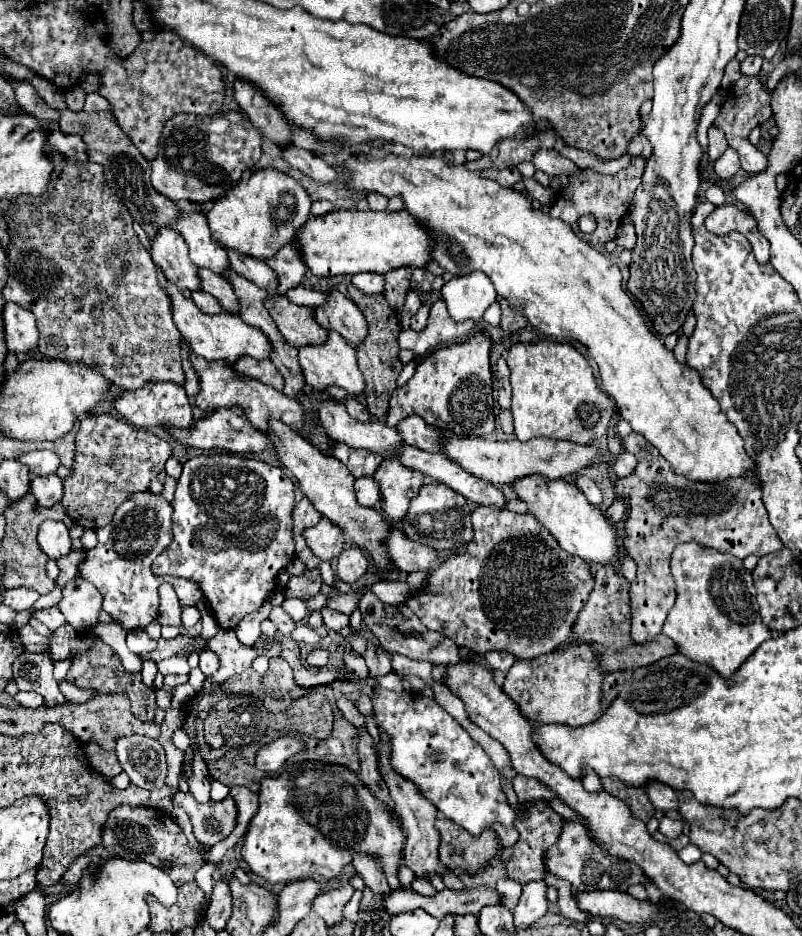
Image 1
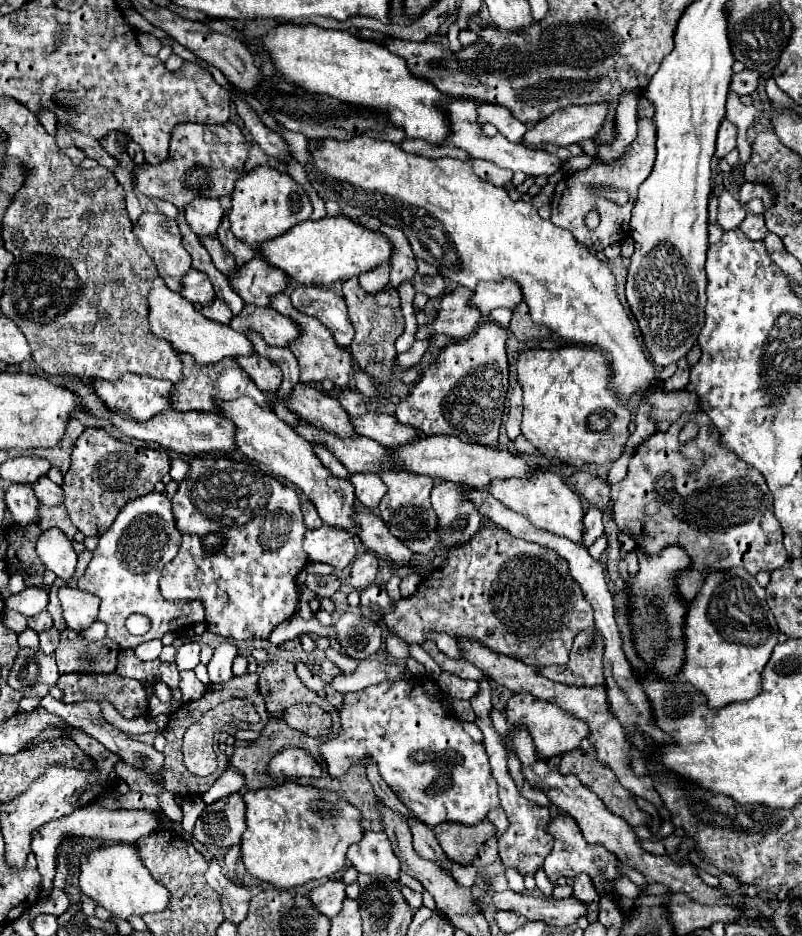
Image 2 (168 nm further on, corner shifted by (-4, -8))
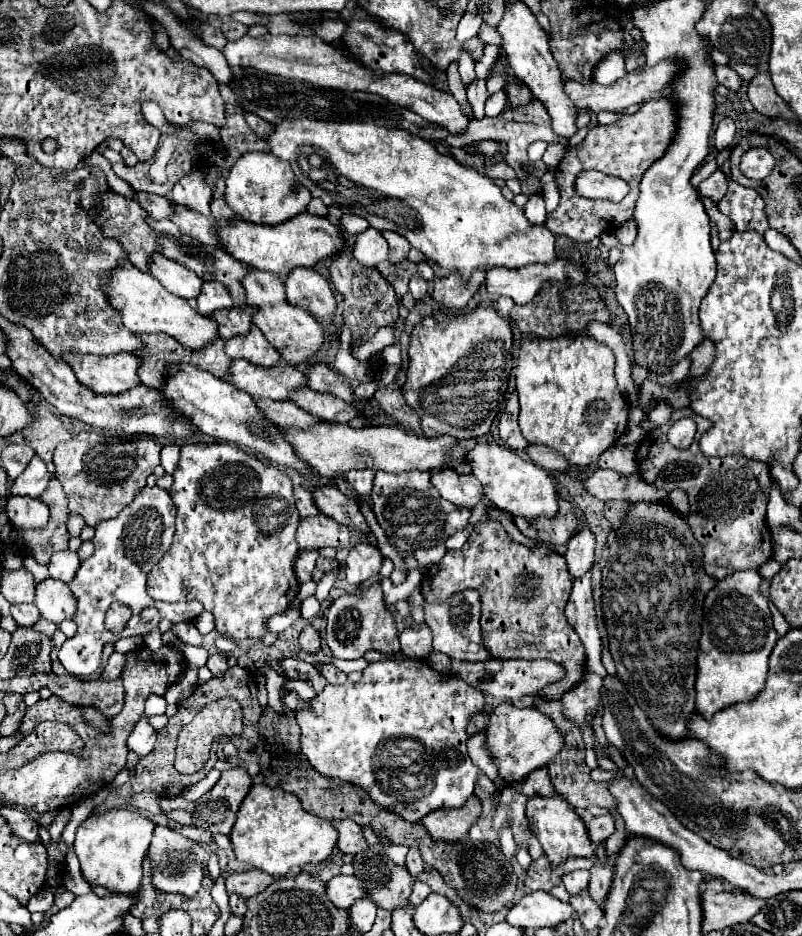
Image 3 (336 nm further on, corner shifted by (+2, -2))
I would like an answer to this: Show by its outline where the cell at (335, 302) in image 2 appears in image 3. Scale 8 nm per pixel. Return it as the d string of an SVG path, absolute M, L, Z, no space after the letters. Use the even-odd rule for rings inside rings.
M295 268L285 280L285 290L293 306L307 310L313 318L323 322L331 338L337 338L339 330L333 322L337 300L325 276L311 268Z

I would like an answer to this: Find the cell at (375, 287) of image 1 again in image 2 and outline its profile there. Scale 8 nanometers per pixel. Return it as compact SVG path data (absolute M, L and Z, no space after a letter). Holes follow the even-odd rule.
M379 264L377 268L361 274L359 276L359 282L369 292L381 290L381 286L387 286L387 282L389 282L389 266L387 264Z

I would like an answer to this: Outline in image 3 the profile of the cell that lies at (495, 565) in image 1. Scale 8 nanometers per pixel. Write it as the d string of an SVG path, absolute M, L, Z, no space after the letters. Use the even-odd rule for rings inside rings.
M481 520L461 550L447 550L441 562L423 570L421 592L429 604L443 602L467 588L477 590L481 596L481 634L493 658L547 658L565 666L567 678L542 688L537 694L540 699L560 698L583 678L585 650L565 616L571 574L561 552L545 544L529 548L511 540L497 520Z

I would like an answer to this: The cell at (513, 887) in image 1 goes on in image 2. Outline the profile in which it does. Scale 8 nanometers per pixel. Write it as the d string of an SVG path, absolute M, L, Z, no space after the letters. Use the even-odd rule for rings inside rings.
M507 868L505 876L507 876L507 880L509 880L509 888L511 888L513 892L521 892L521 890L525 890L525 886L523 886L523 876L521 876L521 872L519 872L517 868Z

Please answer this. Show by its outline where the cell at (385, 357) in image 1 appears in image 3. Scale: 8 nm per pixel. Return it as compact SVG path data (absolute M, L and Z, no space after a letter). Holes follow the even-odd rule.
M345 248L341 254L333 256L329 272L331 272L331 282L335 284L335 290L343 296L343 304L345 304L343 324L351 330L351 348L359 348L361 344L369 342L379 328L397 324L399 300L389 280L377 268L361 266L353 258L351 250Z

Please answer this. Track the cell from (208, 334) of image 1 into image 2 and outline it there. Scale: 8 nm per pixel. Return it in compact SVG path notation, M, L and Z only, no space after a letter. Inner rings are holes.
M161 278L153 280L153 288L149 292L149 326L153 336L169 342L179 352L191 354L201 366L219 362L227 356L245 356L253 352L253 344L247 340L245 334L231 330L227 324L217 324L205 318L199 310L193 308L191 302L181 298L181 294L165 288Z

